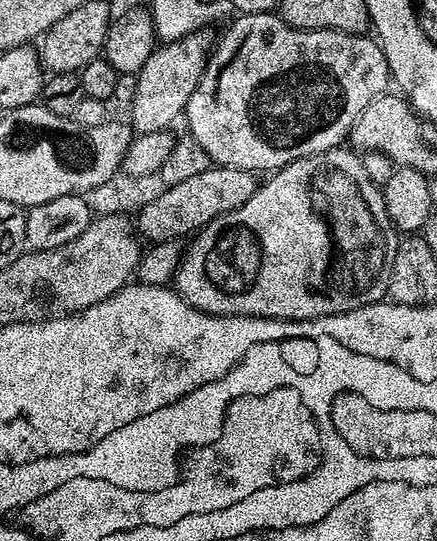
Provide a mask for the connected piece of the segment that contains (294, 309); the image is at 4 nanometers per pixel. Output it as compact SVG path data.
M346 147L329 149L323 153L296 159L283 169L271 172L267 177L270 178L263 180L252 197L240 207L236 207L236 211L228 211L212 219L203 229L193 234L191 241L194 242L183 252L182 262L174 275L172 285L176 292L189 305L196 307L201 313L211 313L213 317L271 317L277 321L311 321L317 317L356 311L356 307L374 305L383 300L387 296L390 268L400 237L388 219L382 190L376 182L368 179L361 156Z

